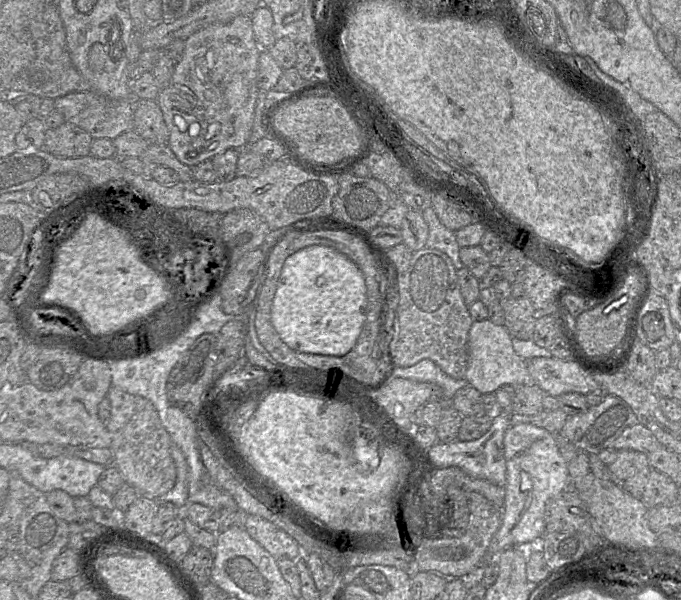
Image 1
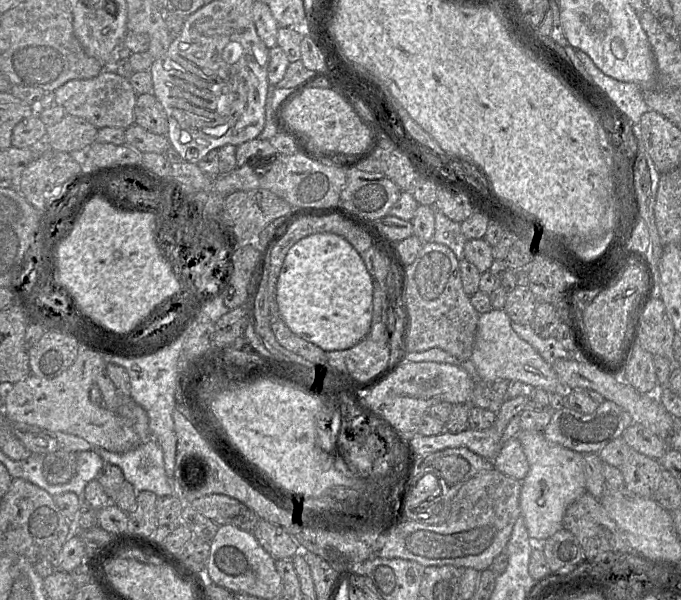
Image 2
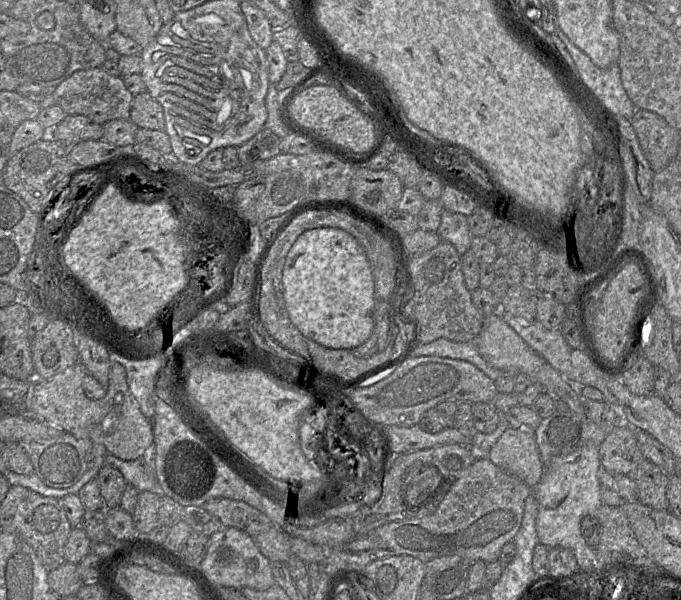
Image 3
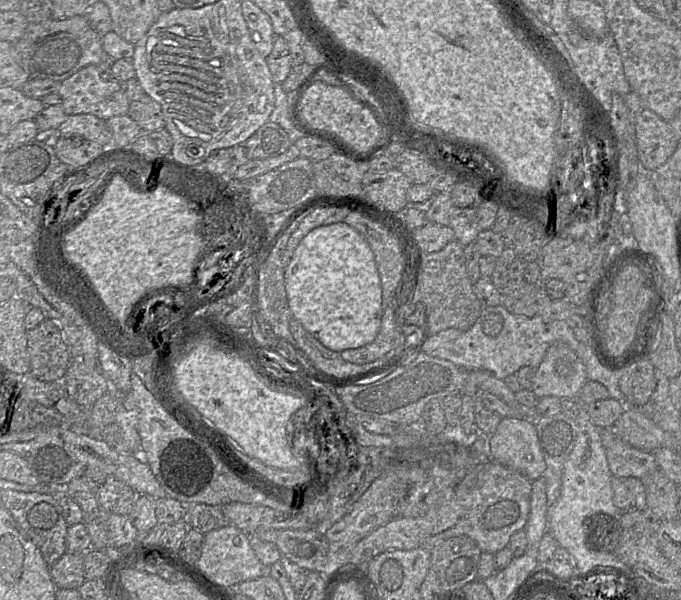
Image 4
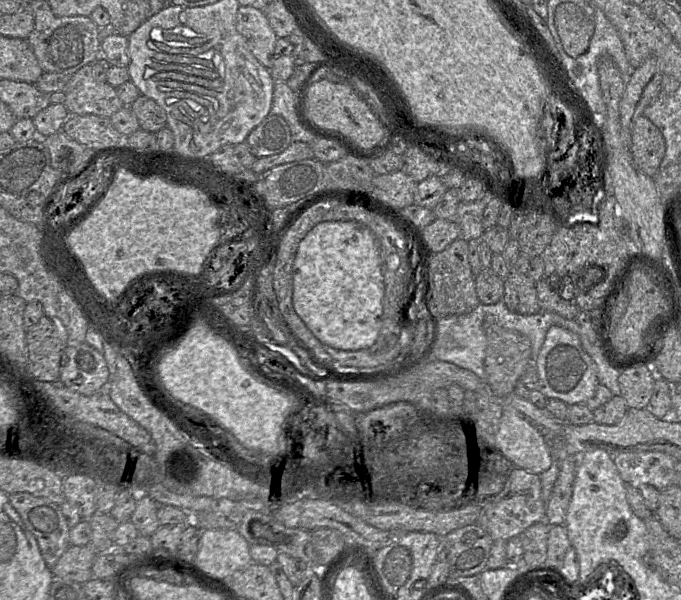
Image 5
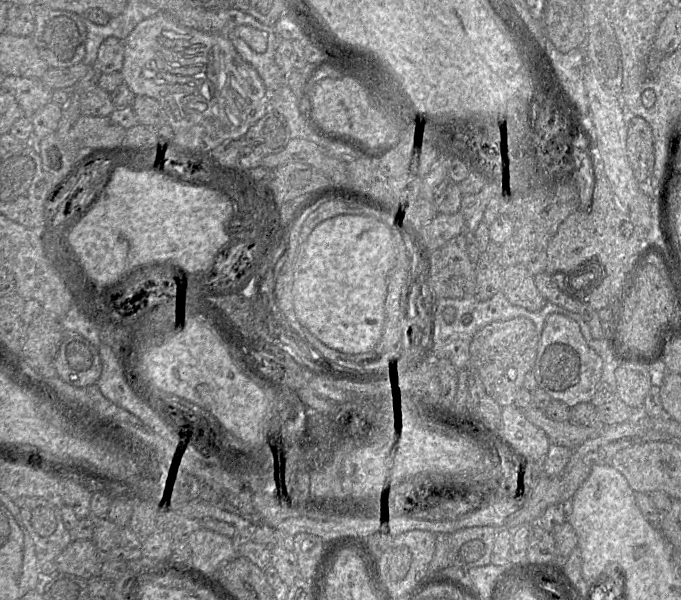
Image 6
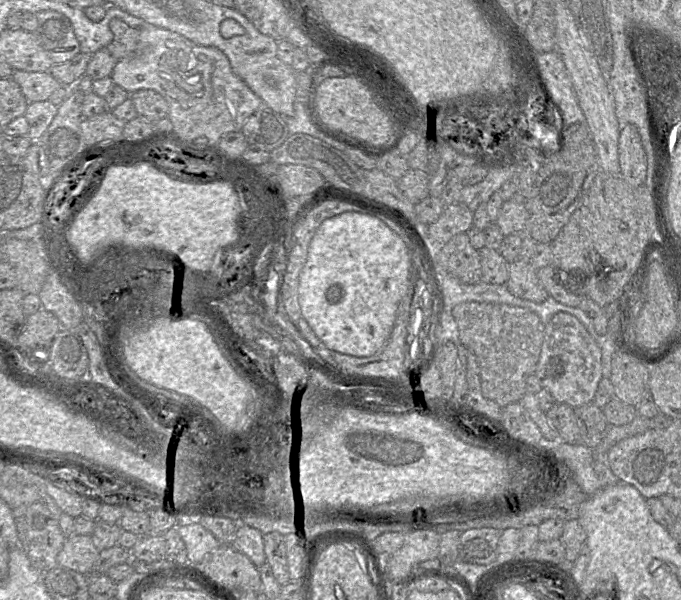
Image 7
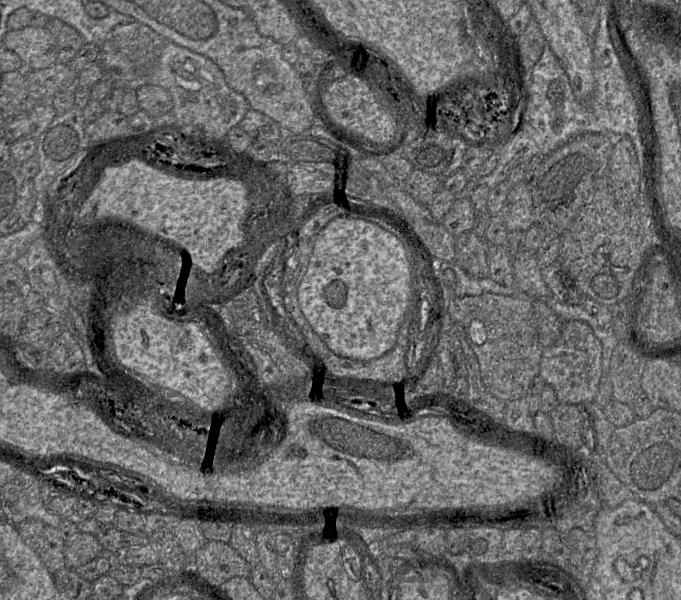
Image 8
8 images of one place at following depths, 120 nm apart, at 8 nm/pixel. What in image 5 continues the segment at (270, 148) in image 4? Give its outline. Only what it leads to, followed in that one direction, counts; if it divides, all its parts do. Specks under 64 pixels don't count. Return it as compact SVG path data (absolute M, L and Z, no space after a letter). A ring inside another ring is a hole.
M268 115L249 133L245 143L257 159L280 154L292 143L290 128L282 117Z

